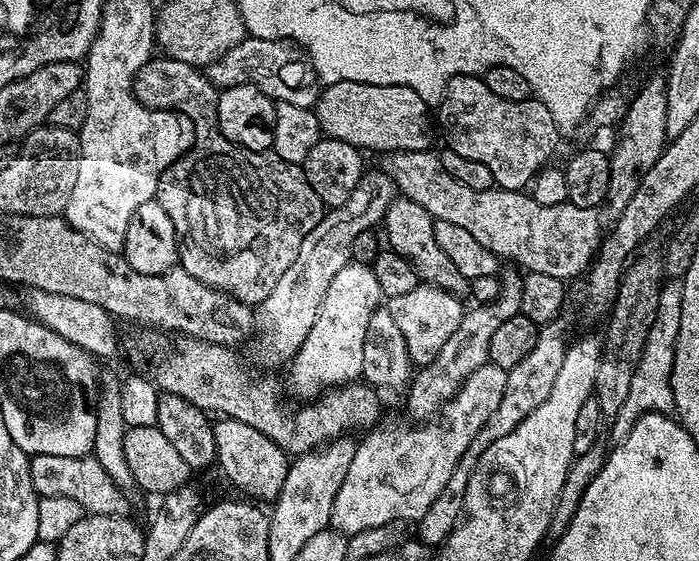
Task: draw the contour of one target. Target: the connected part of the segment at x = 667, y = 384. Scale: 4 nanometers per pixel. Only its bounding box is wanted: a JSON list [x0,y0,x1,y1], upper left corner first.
[614,278,683,431]

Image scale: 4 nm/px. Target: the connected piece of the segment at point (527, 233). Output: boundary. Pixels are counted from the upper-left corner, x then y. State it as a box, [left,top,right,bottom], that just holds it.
[390,150,601,282]

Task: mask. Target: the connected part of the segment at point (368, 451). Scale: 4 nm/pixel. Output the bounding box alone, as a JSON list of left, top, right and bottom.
[331,362,507,534]

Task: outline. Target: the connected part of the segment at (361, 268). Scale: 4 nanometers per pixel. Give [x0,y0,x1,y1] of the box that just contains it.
[287,259,384,402]

